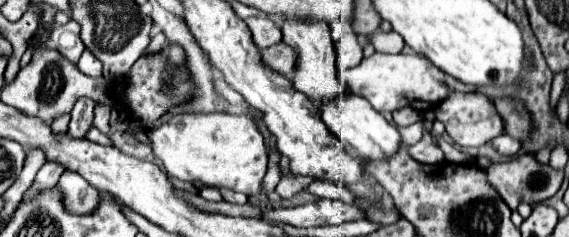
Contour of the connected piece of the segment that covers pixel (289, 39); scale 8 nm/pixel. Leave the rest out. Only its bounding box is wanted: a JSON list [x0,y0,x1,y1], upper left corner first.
[282,18,348,102]

